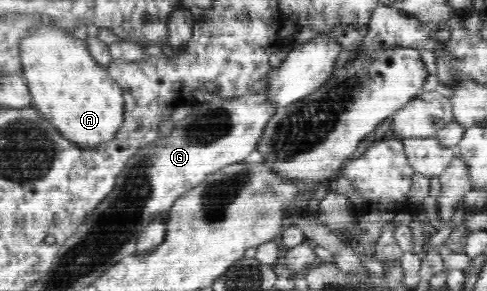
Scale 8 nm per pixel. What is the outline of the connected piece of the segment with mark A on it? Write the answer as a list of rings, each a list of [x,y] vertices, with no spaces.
[[[50,22],[41,28],[33,29],[29,36],[21,40],[20,50],[22,75],[32,94],[32,107],[38,109],[65,138],[75,145],[82,146],[82,149],[96,149],[97,146],[113,141],[124,122],[124,95],[118,84],[109,76],[108,69],[99,65],[91,56],[85,41],[74,38],[72,30],[57,28]]]

